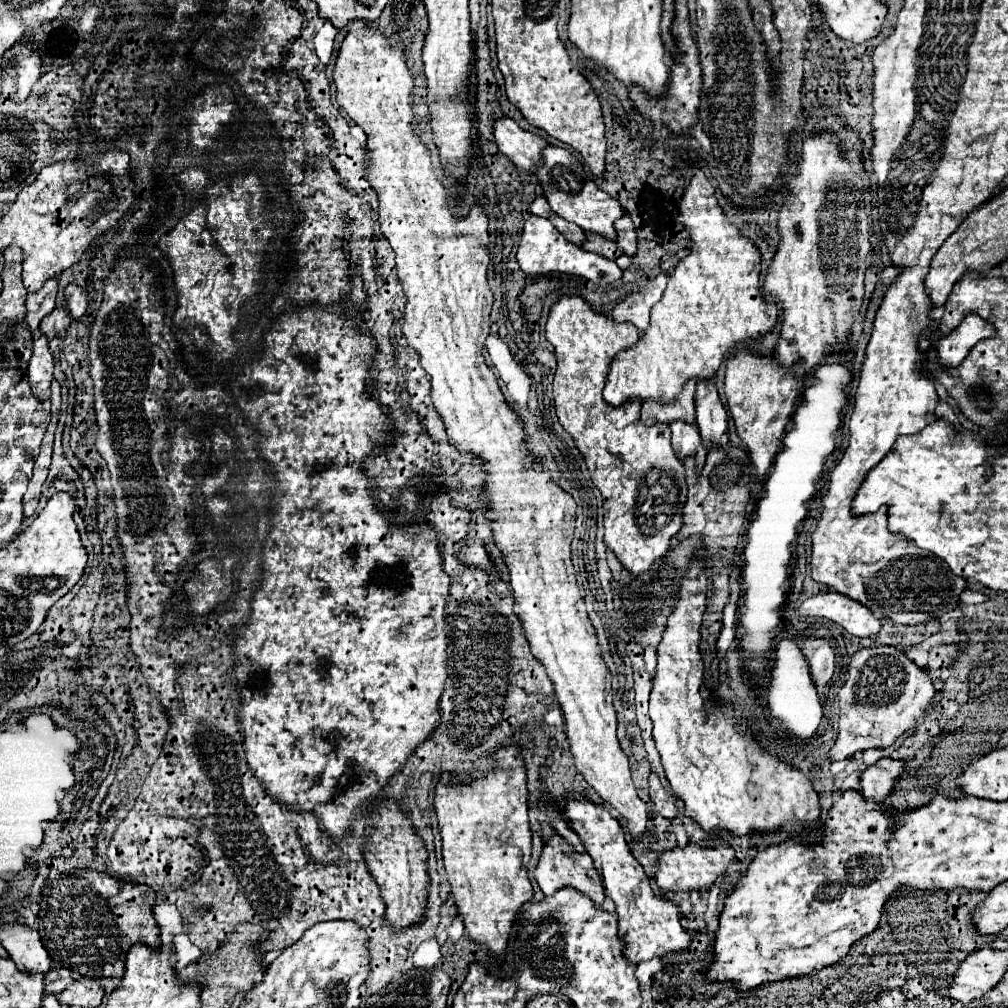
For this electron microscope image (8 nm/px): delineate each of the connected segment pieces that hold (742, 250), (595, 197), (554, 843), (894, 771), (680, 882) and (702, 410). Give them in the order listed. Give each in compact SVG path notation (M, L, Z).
M696 169L690 185L682 195L680 221L690 231L690 239L694 241L694 245L690 247L690 255L684 257L670 275L662 299L656 303L656 307L652 307L648 331L640 335L636 345L620 351L610 365L604 387L604 401L614 407L620 407L634 397L640 401L654 399L658 403L670 403L690 379L712 379L730 349L744 341L764 337L776 325L778 309L760 293L760 251L750 239L742 237L740 231L724 217L714 197L714 187L700 169Z
M548 145L542 151L542 155L544 155L544 165L536 175L542 183L544 195L550 203L552 211L566 221L576 223L578 227L582 227L588 233L596 233L596 235L602 235L608 239L616 239L614 221L624 215L620 201L616 201L614 197L610 197L608 193L598 189L594 185L594 181L584 175L584 165L568 149Z
M554 835L554 837L544 845L542 857L540 857L540 861L538 861L536 869L534 869L534 877L536 877L538 885L540 885L540 889L544 891L544 895L548 895L548 897L554 895L554 893L556 893L558 889L562 889L562 887L574 887L576 891L580 891L580 893L584 893L586 897L590 897L590 899L596 903L596 907L600 907L600 909L602 909L602 905L604 905L604 901L606 901L604 885L602 885L602 879L600 879L600 875L598 875L594 863L592 863L592 857L590 857L590 855L580 855L580 853L576 853L576 851L572 849L572 845L570 845L564 837L560 837L560 835Z
M890 757L880 759L876 765L868 767L860 775L862 795L866 799L882 803L892 793L896 781L904 773L904 769L906 769L906 761L896 761L896 759L890 759Z
M690 843L686 847L676 847L676 849L672 849L660 857L656 881L664 893L668 893L668 891L676 891L676 893L708 891L726 873L726 869L734 863L734 859L736 859L734 849L726 843L716 847L716 849L708 849L708 847Z
M714 381L698 383L696 387L696 425L706 447L720 445L724 441L728 415L720 403Z

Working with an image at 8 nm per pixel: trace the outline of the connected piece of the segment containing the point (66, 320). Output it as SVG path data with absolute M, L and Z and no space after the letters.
M54 309L48 317L42 319L40 331L42 331L48 339L54 339L54 337L60 335L62 331L66 331L70 323L72 323L72 319L70 319L70 315L68 315L66 309Z

